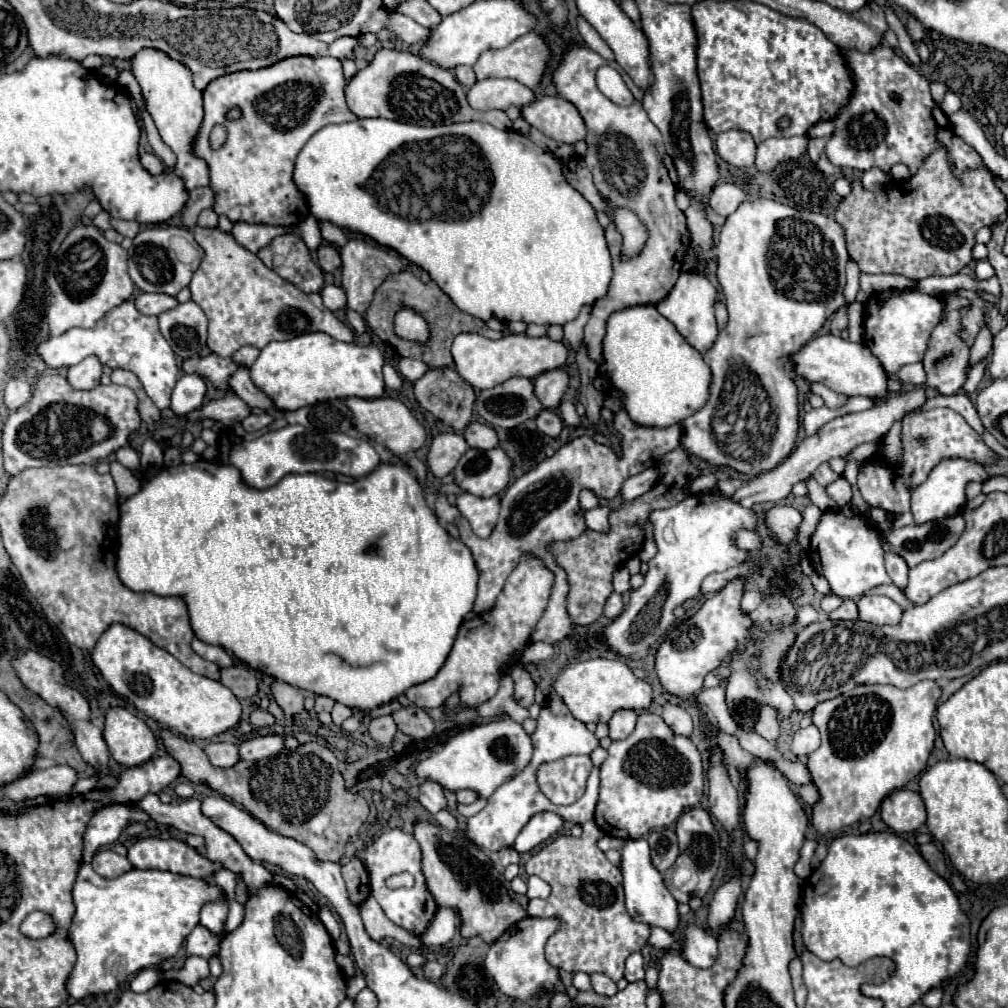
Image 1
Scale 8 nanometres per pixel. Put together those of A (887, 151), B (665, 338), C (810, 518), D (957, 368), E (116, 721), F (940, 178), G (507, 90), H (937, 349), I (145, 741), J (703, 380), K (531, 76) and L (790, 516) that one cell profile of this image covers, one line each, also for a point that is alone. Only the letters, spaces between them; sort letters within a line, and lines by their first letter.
A
B J
C
D H
E I
F
G
K
L

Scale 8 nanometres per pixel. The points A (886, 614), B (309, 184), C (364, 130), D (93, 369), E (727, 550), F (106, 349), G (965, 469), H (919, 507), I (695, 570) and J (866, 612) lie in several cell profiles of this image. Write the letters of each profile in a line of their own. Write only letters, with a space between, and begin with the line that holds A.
A J
B C
D
E I
F
G H

